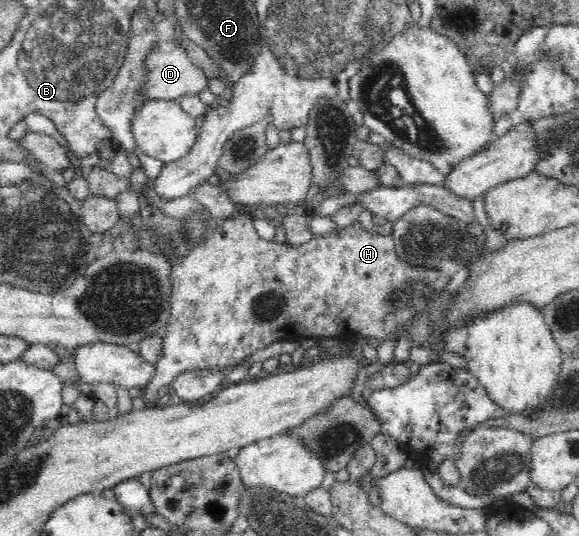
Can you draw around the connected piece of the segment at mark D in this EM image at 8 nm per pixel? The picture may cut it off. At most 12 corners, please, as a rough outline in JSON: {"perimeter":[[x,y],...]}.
{"perimeter":[[180,39],[150,53],[150,100],[174,101],[210,86]]}

